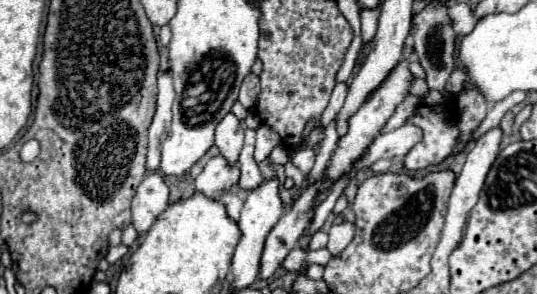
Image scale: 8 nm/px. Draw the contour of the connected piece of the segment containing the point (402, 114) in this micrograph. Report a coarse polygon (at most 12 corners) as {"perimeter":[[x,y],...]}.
{"perimeter":[[406,96],[396,112],[388,118],[384,130],[400,128],[416,110],[420,100]]}

